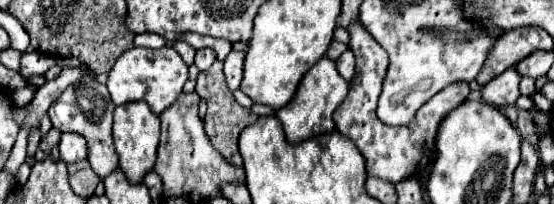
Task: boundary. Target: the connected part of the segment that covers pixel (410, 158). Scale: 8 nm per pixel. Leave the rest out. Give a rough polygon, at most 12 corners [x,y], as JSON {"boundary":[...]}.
{"boundary":[[350,24],[356,76],[334,112],[368,176],[396,184],[436,158],[438,124],[466,82],[434,94],[408,126],[376,116],[388,56]]}

